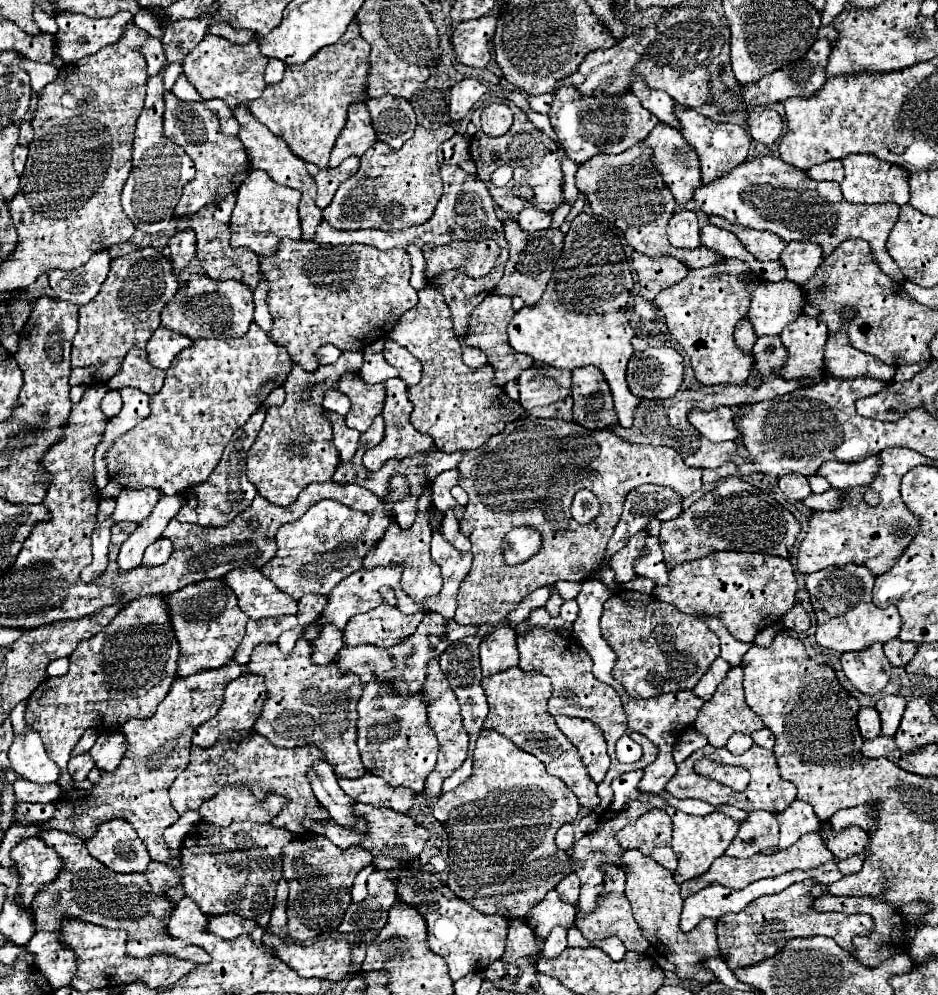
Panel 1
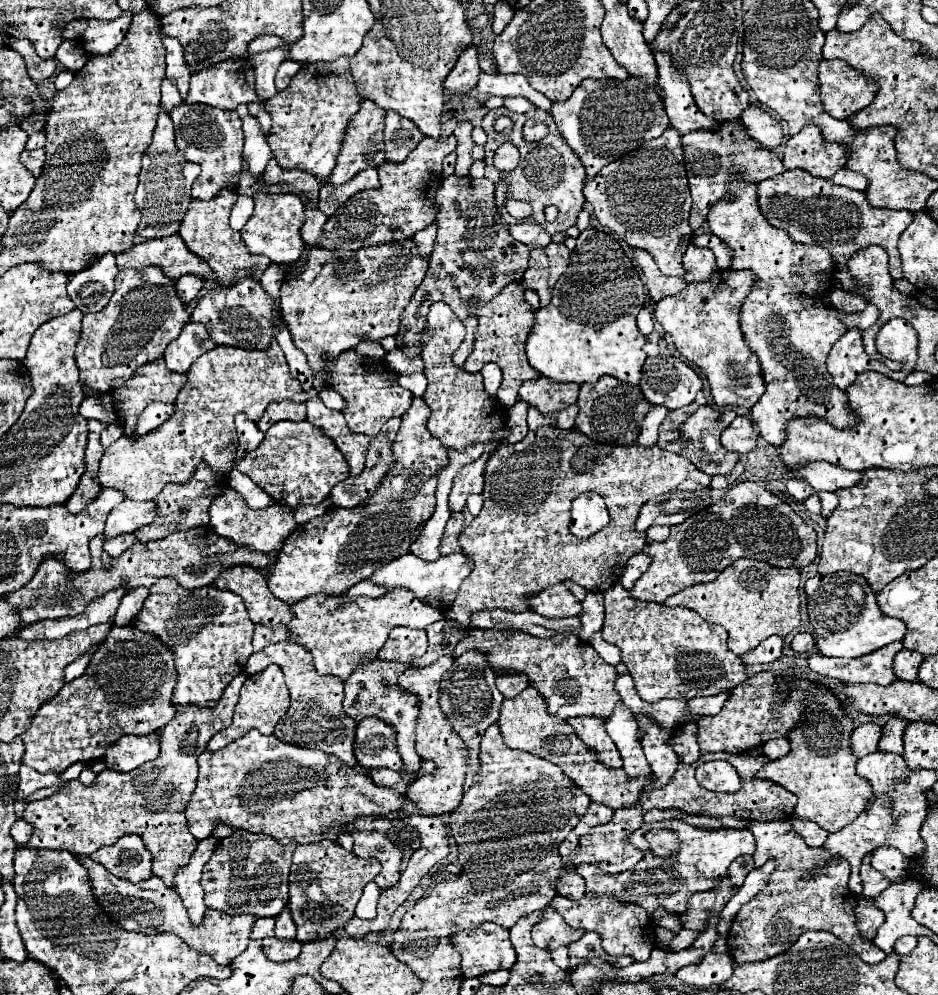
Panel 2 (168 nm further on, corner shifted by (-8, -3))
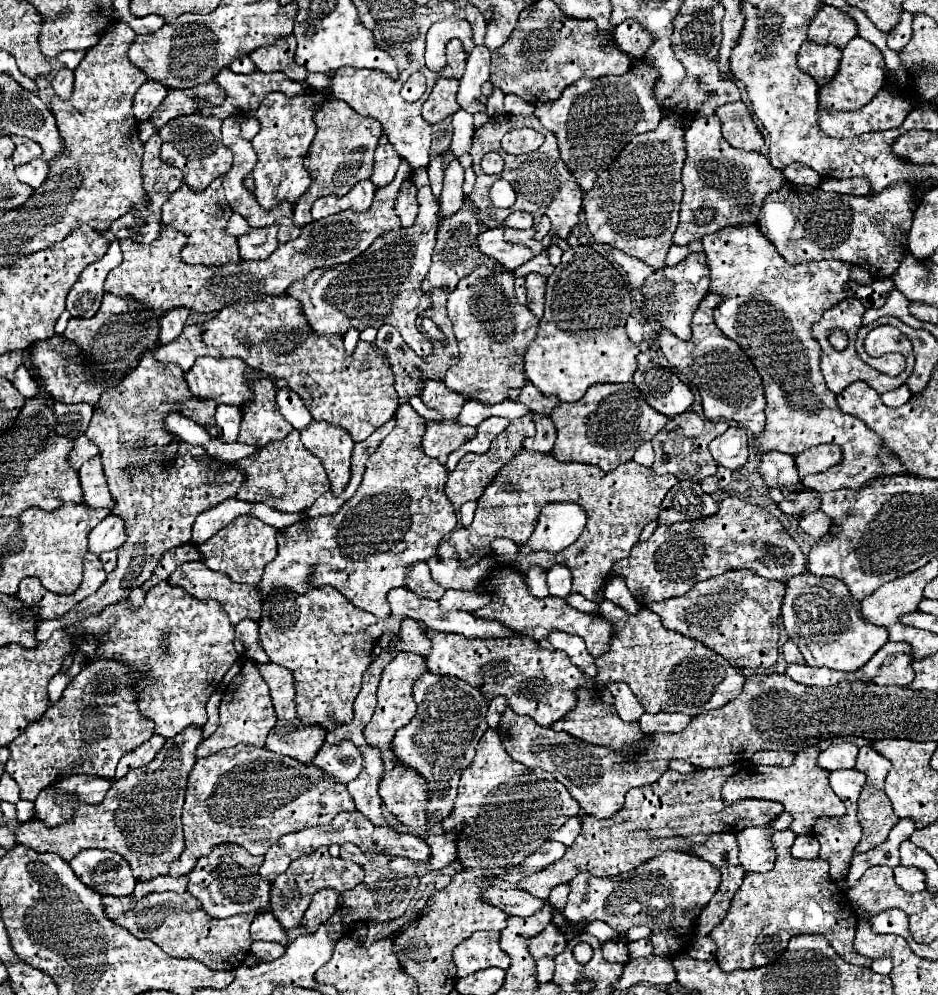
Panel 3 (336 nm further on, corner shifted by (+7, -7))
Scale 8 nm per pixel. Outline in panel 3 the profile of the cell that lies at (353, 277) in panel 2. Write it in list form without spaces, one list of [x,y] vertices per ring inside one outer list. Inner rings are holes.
[[[417,168],[413,182],[417,186],[419,202],[419,216],[413,228],[383,234],[355,260],[331,268],[311,270],[305,278],[287,288],[285,294],[299,300],[301,312],[315,334],[345,334],[349,328],[357,328],[361,332],[367,326],[379,328],[387,322],[399,328],[403,340],[416,354],[431,354],[431,340],[417,330],[415,318],[431,306],[429,298],[421,292],[421,280],[431,264],[440,205],[431,194],[427,168]]]

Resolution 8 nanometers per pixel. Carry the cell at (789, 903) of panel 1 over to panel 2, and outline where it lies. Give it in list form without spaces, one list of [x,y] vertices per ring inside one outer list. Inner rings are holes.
[[[752,820],[748,830],[756,838],[756,868],[764,866],[764,862],[770,858],[776,860],[776,868],[770,874],[768,884],[740,908],[730,928],[728,952],[738,964],[758,962],[786,952],[806,930],[832,932],[868,964],[878,964],[886,958],[886,954],[872,940],[864,940],[856,928],[856,896],[848,890],[850,866],[848,862],[844,862],[844,858],[830,860],[830,854],[824,848],[806,846],[804,840],[796,834],[796,830],[792,830],[792,824],[788,820]],[[820,864],[822,868],[818,872],[814,872],[810,878],[804,878],[808,870],[814,870]]]

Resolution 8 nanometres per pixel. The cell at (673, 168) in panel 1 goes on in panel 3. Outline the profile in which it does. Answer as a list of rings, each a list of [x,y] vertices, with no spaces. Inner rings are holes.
[[[717,116],[697,118],[685,130],[687,158],[683,164],[683,200],[679,226],[673,234],[673,244],[689,244],[701,240],[705,234],[717,232],[731,224],[755,224],[757,210],[769,190],[777,190],[785,182],[783,174],[769,164],[769,158],[761,152],[745,152],[733,148],[721,134],[721,122]],[[701,208],[713,210],[713,220],[699,224],[695,212]]]

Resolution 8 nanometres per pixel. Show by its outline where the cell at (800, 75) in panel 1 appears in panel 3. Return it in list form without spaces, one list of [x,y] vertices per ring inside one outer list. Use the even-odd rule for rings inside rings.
[[[855,36],[853,40],[847,42],[847,46],[841,52],[843,54],[837,74],[829,78],[827,84],[819,86],[819,110],[839,110],[839,112],[859,110],[873,100],[873,96],[881,90],[885,82],[883,54],[871,42],[867,42],[861,36]]]

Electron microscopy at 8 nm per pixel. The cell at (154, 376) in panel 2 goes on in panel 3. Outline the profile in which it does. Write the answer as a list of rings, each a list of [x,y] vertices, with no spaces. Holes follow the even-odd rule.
[[[149,352],[143,354],[137,368],[129,370],[119,384],[107,388],[95,404],[93,418],[85,434],[101,450],[109,490],[117,502],[113,514],[125,520],[127,540],[117,550],[117,568],[107,574],[107,582],[97,590],[97,594],[81,600],[63,618],[37,622],[37,642],[49,640],[55,630],[75,626],[89,616],[101,614],[107,606],[125,600],[129,590],[141,586],[153,574],[153,568],[165,550],[191,540],[195,518],[233,496],[233,482],[243,482],[243,474],[237,472],[237,468],[213,460],[201,446],[191,446],[187,442],[181,444],[185,450],[179,450],[177,458],[173,458],[173,466],[169,466],[169,470],[161,470],[161,450],[165,448],[165,442],[175,438],[163,428],[163,418],[167,412],[181,412],[207,428],[211,436],[217,436],[217,426],[213,422],[217,404],[193,398],[187,390],[183,370],[173,364],[157,362]]]

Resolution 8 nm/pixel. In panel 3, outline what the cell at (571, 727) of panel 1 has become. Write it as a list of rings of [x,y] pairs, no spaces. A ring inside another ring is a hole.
[[[597,688],[593,690],[577,690],[577,706],[565,714],[561,720],[557,720],[551,728],[557,732],[567,732],[583,742],[595,744],[595,746],[605,746],[611,750],[623,750],[625,746],[631,746],[635,742],[639,742],[641,738],[645,738],[645,734],[641,732],[641,728],[637,726],[637,722],[623,722],[619,718],[619,714],[615,712],[615,708],[607,706],[601,702],[599,694],[595,694]]]

